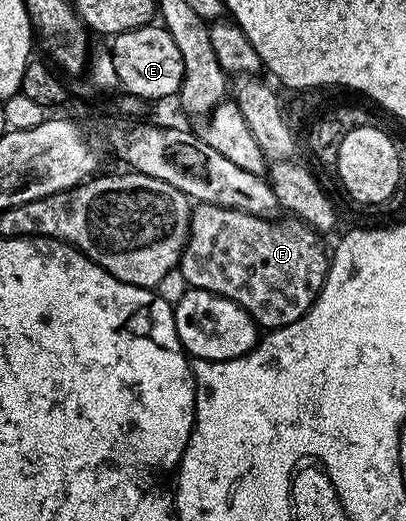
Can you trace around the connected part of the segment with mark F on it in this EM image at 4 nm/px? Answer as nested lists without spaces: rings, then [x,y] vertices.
[[[198,204],[191,215],[189,238],[181,256],[180,271],[189,289],[202,289],[239,303],[262,330],[287,327],[312,307],[329,272],[322,234],[296,219],[270,219],[231,207]]]

